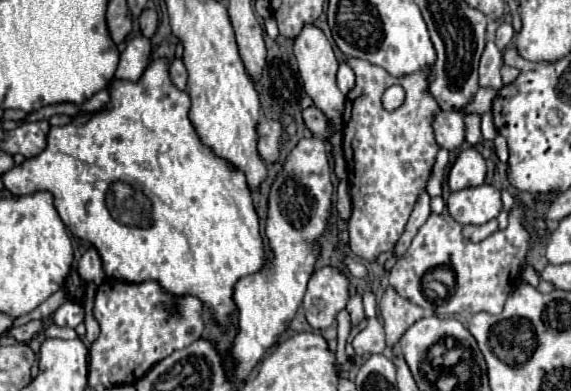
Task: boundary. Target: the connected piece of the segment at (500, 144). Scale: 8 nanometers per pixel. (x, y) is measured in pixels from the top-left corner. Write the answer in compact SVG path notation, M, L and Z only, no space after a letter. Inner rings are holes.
M498 134L493 142L495 153L498 156L499 160L503 163L507 163L509 157L509 150L506 139L502 137L502 135Z

